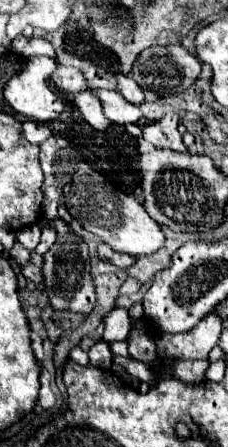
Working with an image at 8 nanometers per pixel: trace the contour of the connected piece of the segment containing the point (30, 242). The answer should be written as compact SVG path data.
M39 224L27 226L27 228L23 228L23 230L17 232L17 240L19 240L27 250L35 250L35 246L39 244L39 236L41 236Z

